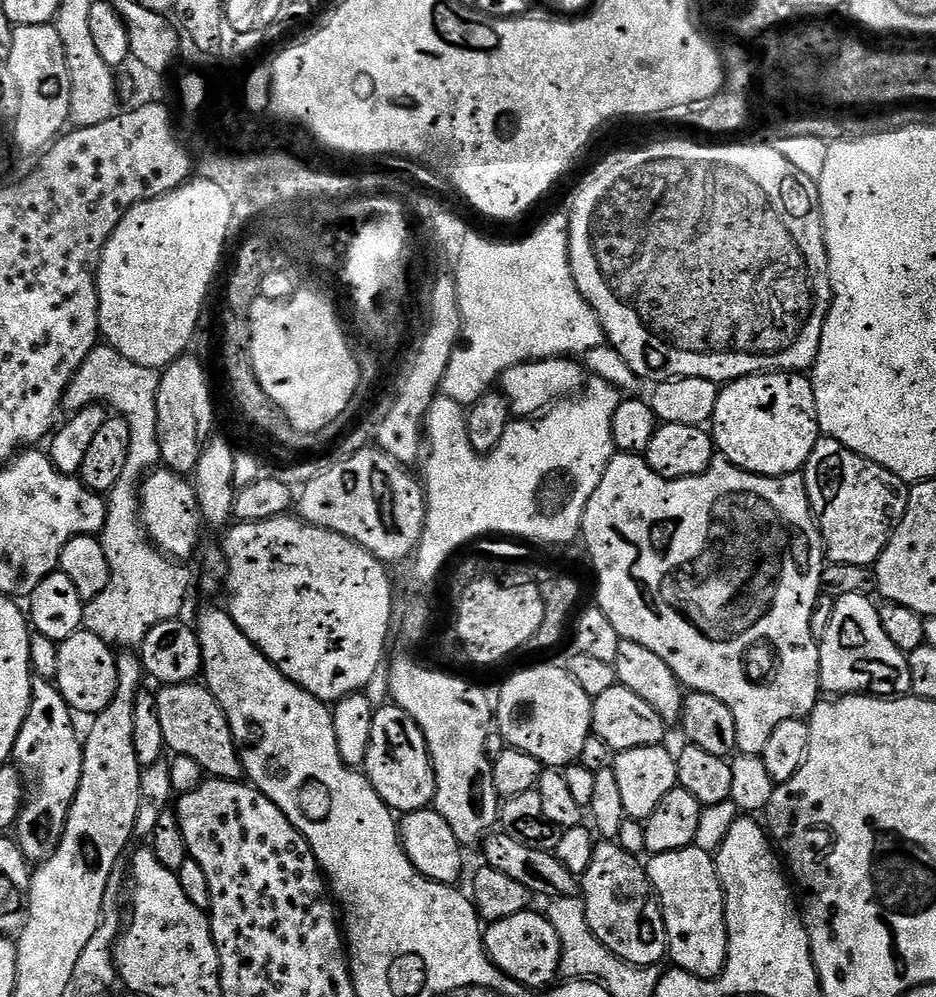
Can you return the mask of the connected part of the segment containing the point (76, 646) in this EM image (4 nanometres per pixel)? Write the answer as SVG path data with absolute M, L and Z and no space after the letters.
M85 630L70 634L70 638L58 644L58 674L54 681L56 689L66 698L73 713L85 712L88 718L110 706L114 690L118 686L117 653L113 645L107 644L97 634Z

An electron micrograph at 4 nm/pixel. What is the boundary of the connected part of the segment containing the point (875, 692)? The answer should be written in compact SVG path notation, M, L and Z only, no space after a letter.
M846 594L833 603L830 614L830 626L826 626L826 634L819 637L820 645L820 687L825 693L837 697L853 694L867 694L881 698L899 698L911 693L910 666L908 657L890 638L886 630L882 630L882 618L879 607L871 604L868 596Z

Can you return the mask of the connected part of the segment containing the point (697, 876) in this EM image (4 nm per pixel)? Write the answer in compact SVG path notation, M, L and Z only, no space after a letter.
M698 847L649 855L646 871L654 886L666 922L668 956L683 972L704 980L719 977L728 957L728 931L724 913L724 888L716 873L713 853Z

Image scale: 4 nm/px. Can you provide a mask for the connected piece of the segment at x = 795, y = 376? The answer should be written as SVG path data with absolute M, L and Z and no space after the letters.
M762 372L725 383L716 393L716 405L710 421L714 448L723 459L755 476L791 476L803 469L817 440L821 439L816 421L816 403L811 379L798 372Z

